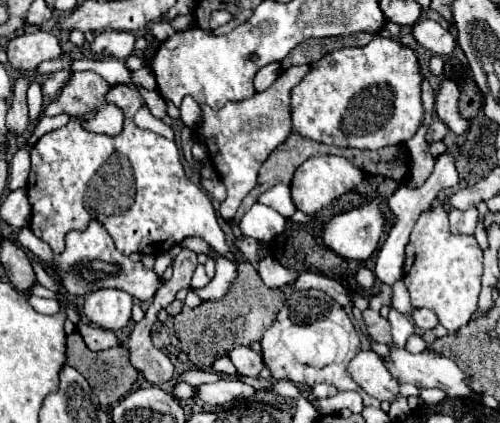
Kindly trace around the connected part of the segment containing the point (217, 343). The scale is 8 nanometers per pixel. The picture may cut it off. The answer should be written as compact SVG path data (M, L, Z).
M247 261L237 265L237 277L229 285L229 291L217 301L201 301L197 307L183 307L179 315L175 315L175 335L179 339L179 347L187 353L189 361L197 369L211 369L215 359L227 355L237 345L251 345L261 341L263 333L275 321L279 309L283 307L285 295L279 289L267 287L255 267Z

